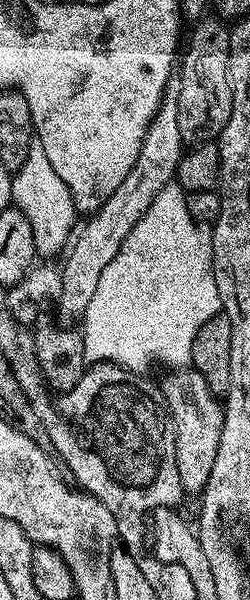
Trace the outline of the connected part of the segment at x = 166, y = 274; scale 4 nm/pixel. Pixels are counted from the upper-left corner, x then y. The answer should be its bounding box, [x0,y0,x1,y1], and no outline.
[82,185,221,373]

